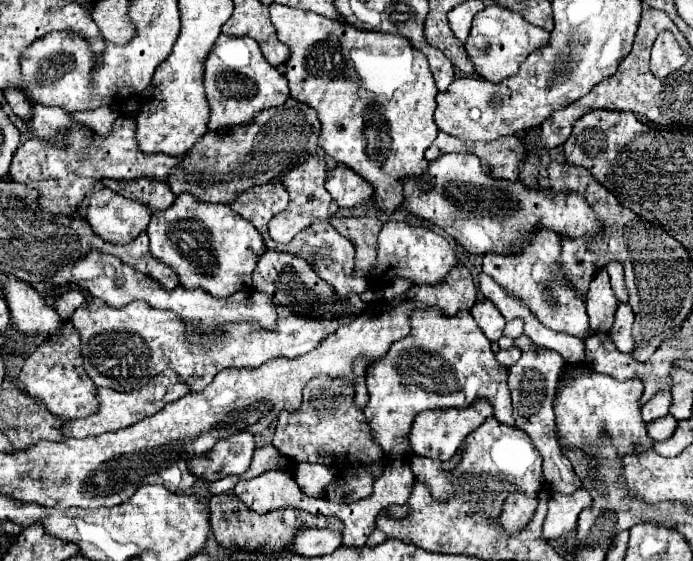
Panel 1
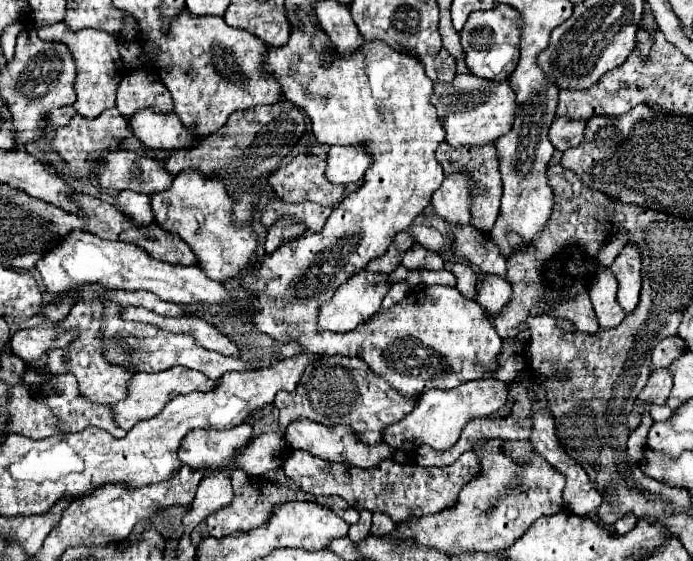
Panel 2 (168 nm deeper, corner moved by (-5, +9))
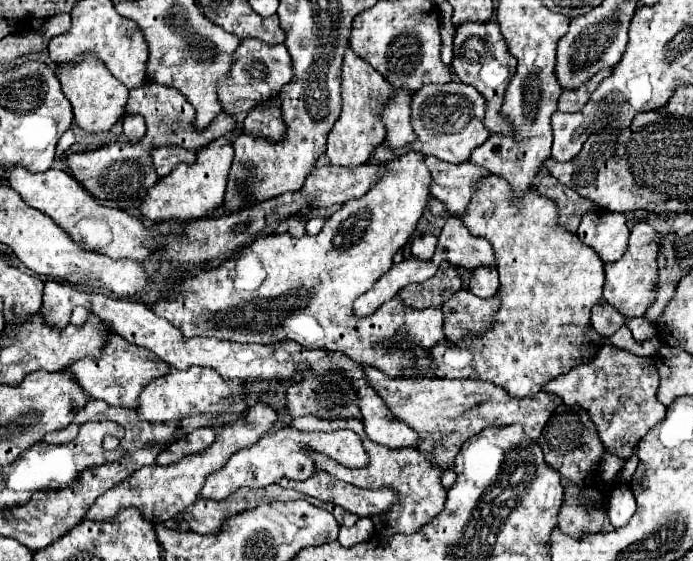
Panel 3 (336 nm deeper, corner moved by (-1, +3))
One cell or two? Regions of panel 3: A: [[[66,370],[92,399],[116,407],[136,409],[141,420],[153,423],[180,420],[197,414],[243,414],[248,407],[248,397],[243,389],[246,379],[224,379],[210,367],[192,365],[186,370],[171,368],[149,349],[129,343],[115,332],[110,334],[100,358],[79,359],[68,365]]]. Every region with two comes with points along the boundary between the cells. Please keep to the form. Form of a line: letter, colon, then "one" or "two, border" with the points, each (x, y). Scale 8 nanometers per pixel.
A: two, border (172, 368), (166, 375), (158, 376), (141, 390), (137, 398), (136, 409)

